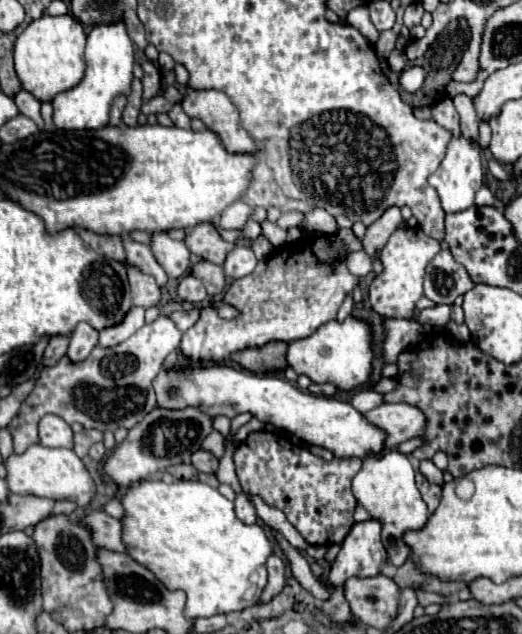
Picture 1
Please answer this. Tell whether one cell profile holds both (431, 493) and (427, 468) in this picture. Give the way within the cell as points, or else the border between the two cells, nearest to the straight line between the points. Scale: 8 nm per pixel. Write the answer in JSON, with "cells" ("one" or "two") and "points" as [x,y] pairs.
{"cells":"two","points":[[417,470],[419,470],[425,476],[425,479],[428,479],[431,483],[439,484],[442,487]]}

